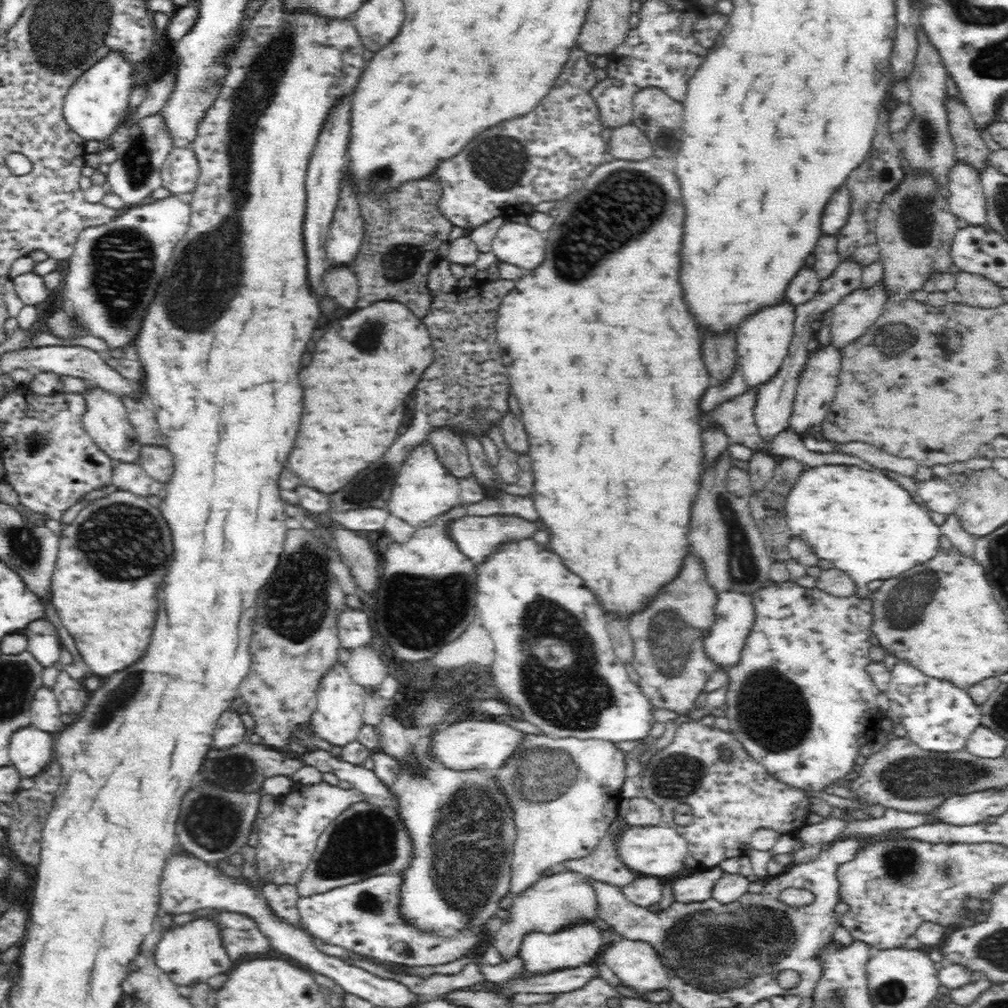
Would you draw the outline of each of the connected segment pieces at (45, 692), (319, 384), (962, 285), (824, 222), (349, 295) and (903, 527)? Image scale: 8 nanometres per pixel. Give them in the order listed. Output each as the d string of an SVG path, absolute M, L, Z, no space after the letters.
M40 686L34 692L29 714L31 726L38 730L51 733L66 727L60 720L63 713L60 711L58 699L52 687Z
M380 301L363 309L357 308L347 317L338 319L316 342L312 362L300 372L300 384L304 388L304 414L296 446L288 456L288 468L300 476L304 486L320 492L332 494L344 488L358 472L380 460L396 440L398 428L404 420L406 400L412 394L410 390L416 388L420 372L423 374L432 360L433 346L426 325L402 303Z
M960 271L955 273L955 289L961 294L962 302L972 307L991 309L1004 304L1001 286L982 275Z
M846 184L840 185L827 202L821 218L821 231L825 235L834 235L847 224L851 213L851 191Z
M350 266L329 268L323 276L326 295L334 298L338 306L357 308L359 282Z
M818 466L804 470L785 498L785 522L790 535L806 540L814 554L832 566L844 570L855 584L868 584L872 580L883 582L918 566L936 556L942 535L928 512L912 500L912 496L894 480L878 472L866 472L856 466Z

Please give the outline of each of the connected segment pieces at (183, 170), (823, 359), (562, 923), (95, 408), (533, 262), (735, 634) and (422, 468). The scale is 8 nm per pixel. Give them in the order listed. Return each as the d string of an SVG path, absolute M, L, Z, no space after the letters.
M172 147L161 176L162 187L173 195L192 193L200 178L196 153L190 148Z
M831 344L822 346L810 353L796 388L793 411L786 431L792 431L802 438L814 431L831 411L831 402L834 400L839 384L841 353L842 350L836 349Z
M559 869L559 873L549 877L540 877L530 888L515 893L510 910L508 910L508 920L502 922L490 944L495 947L502 960L506 961L518 955L519 948L527 934L553 935L582 923L595 924L599 916L596 913L596 893L590 885L591 881L582 874L566 869Z
M92 385L82 394L84 394L86 410L83 425L92 440L114 461L136 461L143 444L138 441L138 435L128 420L129 412L121 397Z
M510 221L498 230L491 250L502 262L529 270L544 260L544 246L544 234L526 224Z
M723 592L717 594L716 608L713 609L713 620L703 641L704 654L716 663L716 668L725 670L739 663L741 652L747 644L747 639L755 620L753 605L750 595L737 594L736 592Z
M421 441L408 452L406 460L400 466L390 498L387 500L389 514L401 518L409 525L419 528L427 525L437 516L447 513L450 509L462 505L458 477L447 470L439 453L431 442Z

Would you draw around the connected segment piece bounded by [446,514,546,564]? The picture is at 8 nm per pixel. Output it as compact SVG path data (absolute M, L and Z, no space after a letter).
M464 515L454 518L446 524L448 539L456 543L460 552L468 557L474 564L484 562L484 558L504 540L516 540L517 537L533 536L537 531L546 531L542 522L527 521L518 515L488 515L474 516Z

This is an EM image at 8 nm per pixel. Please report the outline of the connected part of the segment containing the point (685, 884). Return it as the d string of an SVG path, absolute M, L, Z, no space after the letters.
M719 866L708 870L694 868L693 875L675 880L673 886L675 900L684 904L708 900L713 897L716 881L719 881L724 873Z

